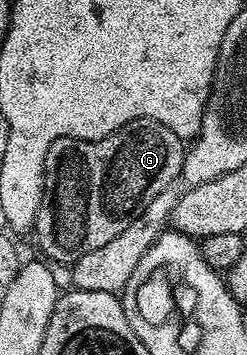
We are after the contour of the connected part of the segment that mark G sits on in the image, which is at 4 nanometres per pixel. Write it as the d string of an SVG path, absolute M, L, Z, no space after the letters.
M133 120L120 130L99 140L77 140L76 138L56 138L46 151L46 165L42 167L42 201L36 214L33 231L38 232L41 255L47 261L73 265L88 250L112 242L129 224L160 194L179 179L184 155L184 141L168 126L155 120Z

